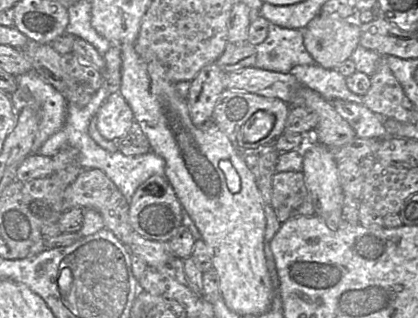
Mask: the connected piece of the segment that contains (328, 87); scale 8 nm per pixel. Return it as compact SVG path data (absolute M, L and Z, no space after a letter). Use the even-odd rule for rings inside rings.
M298 65L292 68L297 81L319 93L329 102L340 99L364 105L363 96L350 91L346 78L337 69L325 69L320 65Z

